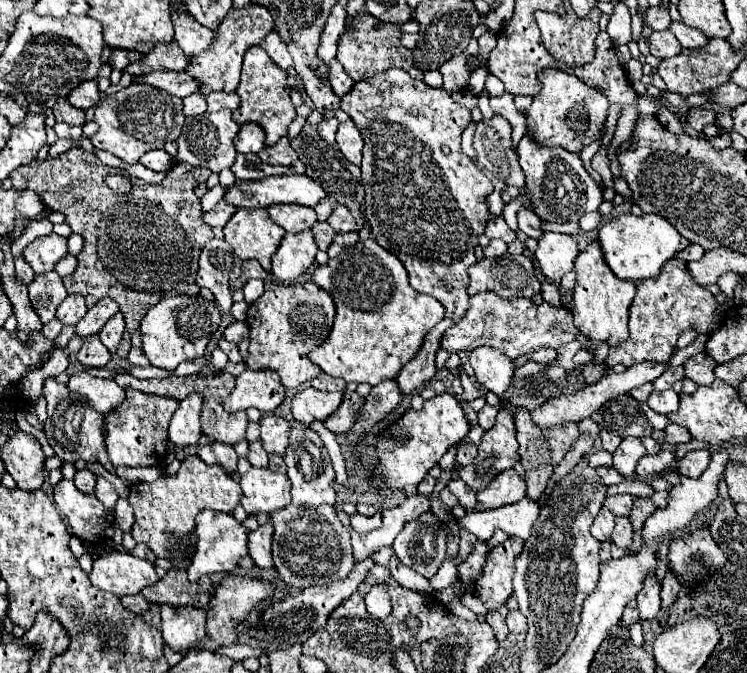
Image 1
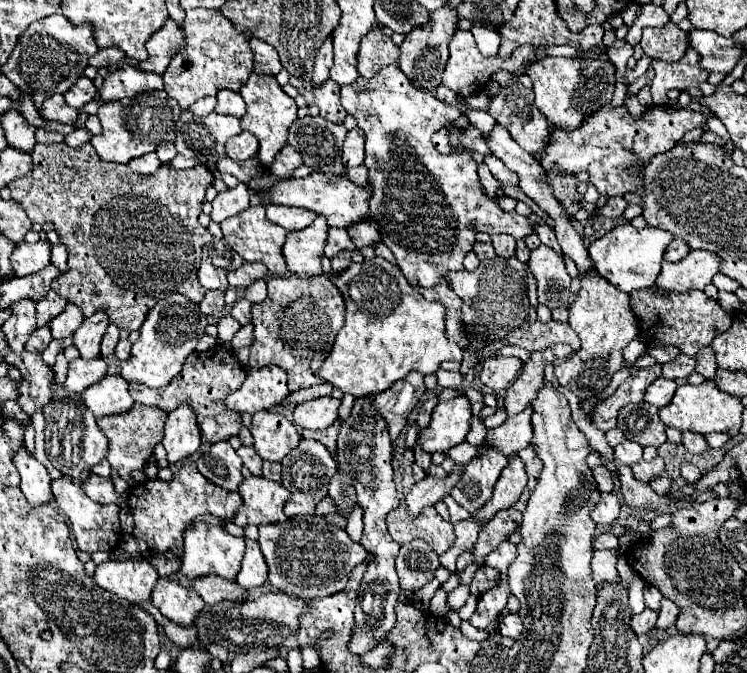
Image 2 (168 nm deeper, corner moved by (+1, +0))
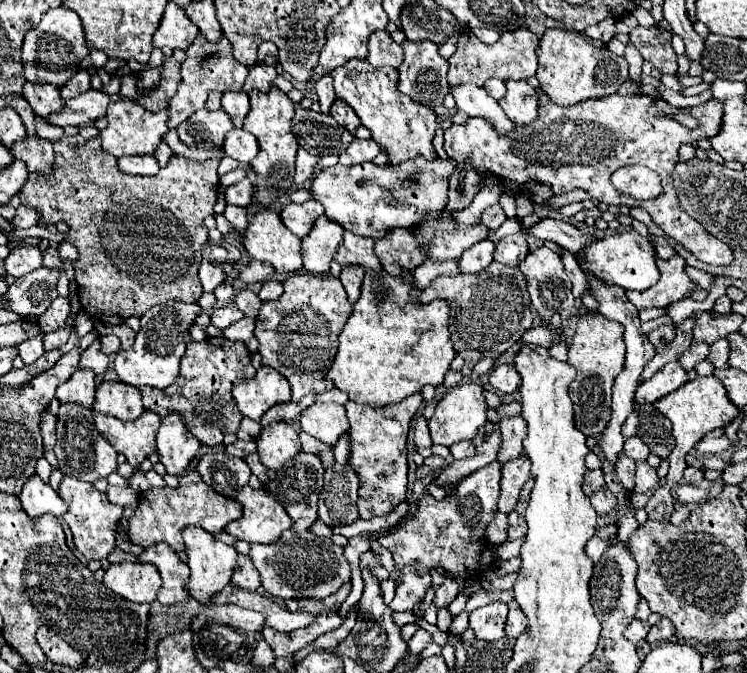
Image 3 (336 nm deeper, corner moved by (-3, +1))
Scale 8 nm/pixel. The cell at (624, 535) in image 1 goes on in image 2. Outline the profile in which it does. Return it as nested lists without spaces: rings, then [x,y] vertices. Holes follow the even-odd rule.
[[[602,532],[602,534],[594,540],[594,548],[598,548],[598,550],[602,550],[602,548],[606,548],[606,550],[616,550],[616,548],[618,548],[618,536],[614,536],[612,532]]]

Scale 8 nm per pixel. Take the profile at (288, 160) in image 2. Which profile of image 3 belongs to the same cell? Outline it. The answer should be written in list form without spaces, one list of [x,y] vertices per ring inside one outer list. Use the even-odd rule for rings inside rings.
[[[298,149],[298,157],[296,157],[296,175],[294,175],[294,183],[296,185],[304,185],[306,181],[310,181],[316,173],[316,163],[318,157],[310,155],[304,149]]]

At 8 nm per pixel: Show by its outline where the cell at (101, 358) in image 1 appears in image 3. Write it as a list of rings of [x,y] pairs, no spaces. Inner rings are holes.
[[[78,369],[68,381],[56,389],[60,403],[78,403],[92,409],[94,403],[94,373],[90,369]]]

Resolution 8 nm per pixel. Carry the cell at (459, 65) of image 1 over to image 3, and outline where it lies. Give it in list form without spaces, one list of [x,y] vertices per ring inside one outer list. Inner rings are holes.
[[[516,29],[502,33],[500,39],[494,45],[482,43],[472,31],[462,31],[456,43],[454,55],[448,59],[448,83],[458,85],[458,83],[474,83],[474,85],[484,85],[490,77],[498,79],[528,79],[536,73],[538,59],[536,59],[536,47],[538,47],[538,37],[528,31],[528,29]]]

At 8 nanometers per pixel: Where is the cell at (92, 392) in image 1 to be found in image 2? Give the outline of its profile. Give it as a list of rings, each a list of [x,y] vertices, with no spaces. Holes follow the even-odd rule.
[[[106,374],[94,386],[88,386],[86,392],[82,392],[82,400],[94,416],[120,414],[130,410],[130,406],[134,404],[128,392],[128,382],[122,380],[120,376],[110,374]]]

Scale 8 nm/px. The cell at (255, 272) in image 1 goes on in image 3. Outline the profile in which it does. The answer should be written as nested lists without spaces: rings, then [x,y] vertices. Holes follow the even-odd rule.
[[[252,259],[252,261],[248,263],[248,267],[244,267],[244,269],[240,271],[238,279],[244,281],[244,283],[264,283],[264,281],[268,281],[272,275],[274,275],[274,269],[272,269],[270,263],[262,263],[262,261],[254,261],[254,259]]]

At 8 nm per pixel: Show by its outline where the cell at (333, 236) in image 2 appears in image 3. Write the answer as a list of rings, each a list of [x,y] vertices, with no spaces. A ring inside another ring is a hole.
[[[344,233],[344,241],[334,257],[342,267],[358,265],[372,271],[382,271],[382,265],[374,253],[374,241],[370,237],[358,237],[354,233]]]

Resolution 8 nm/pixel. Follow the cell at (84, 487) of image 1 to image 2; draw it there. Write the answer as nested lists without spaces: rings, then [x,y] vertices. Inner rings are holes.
[[[90,474],[84,482],[82,482],[82,490],[86,492],[86,496],[94,502],[102,502],[102,504],[118,504],[118,498],[114,494],[114,484],[108,478],[102,478],[98,474]]]

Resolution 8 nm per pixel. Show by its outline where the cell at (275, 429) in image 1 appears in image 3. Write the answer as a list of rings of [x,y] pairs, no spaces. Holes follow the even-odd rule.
[[[270,423],[262,429],[258,443],[258,455],[264,467],[278,471],[288,459],[300,451],[300,439],[290,423]]]

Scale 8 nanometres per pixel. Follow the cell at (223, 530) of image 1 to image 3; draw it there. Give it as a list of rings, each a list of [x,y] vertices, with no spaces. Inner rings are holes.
[[[186,527],[182,531],[182,535],[184,535],[188,567],[190,567],[190,579],[186,583],[186,591],[190,593],[190,597],[200,601],[202,605],[208,605],[210,599],[230,583],[238,553],[236,553],[236,549],[232,545],[216,541],[214,535],[210,535],[204,529],[198,529],[198,527]]]

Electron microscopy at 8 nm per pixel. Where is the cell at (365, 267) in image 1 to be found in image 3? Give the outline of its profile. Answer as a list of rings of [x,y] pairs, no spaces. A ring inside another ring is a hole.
[[[366,271],[362,295],[340,333],[336,359],[326,375],[350,401],[380,409],[420,393],[424,385],[442,385],[456,355],[448,331],[448,303],[436,299],[422,305],[418,295],[402,277]]]

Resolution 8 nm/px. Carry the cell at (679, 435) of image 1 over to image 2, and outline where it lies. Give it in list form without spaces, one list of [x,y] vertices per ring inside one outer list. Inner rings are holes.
[[[682,432],[682,444],[692,454],[700,454],[700,452],[708,450],[708,444],[706,444],[704,436],[702,434],[694,434],[694,432]]]

